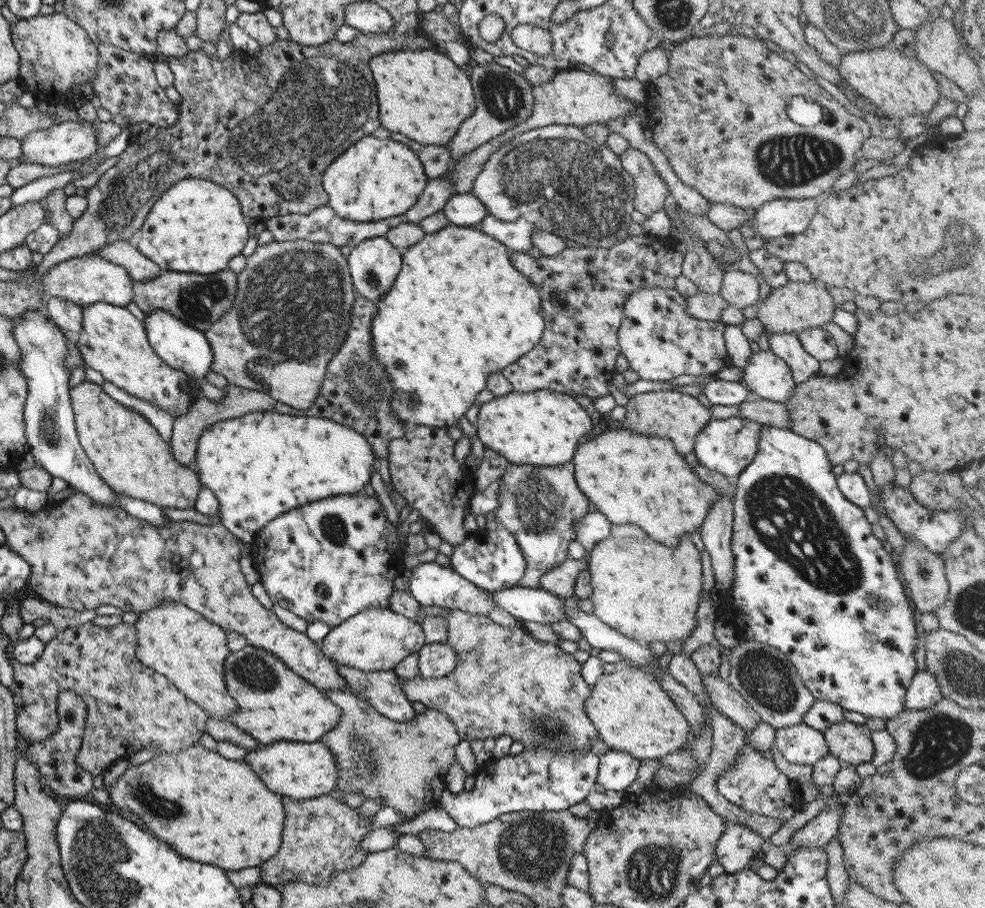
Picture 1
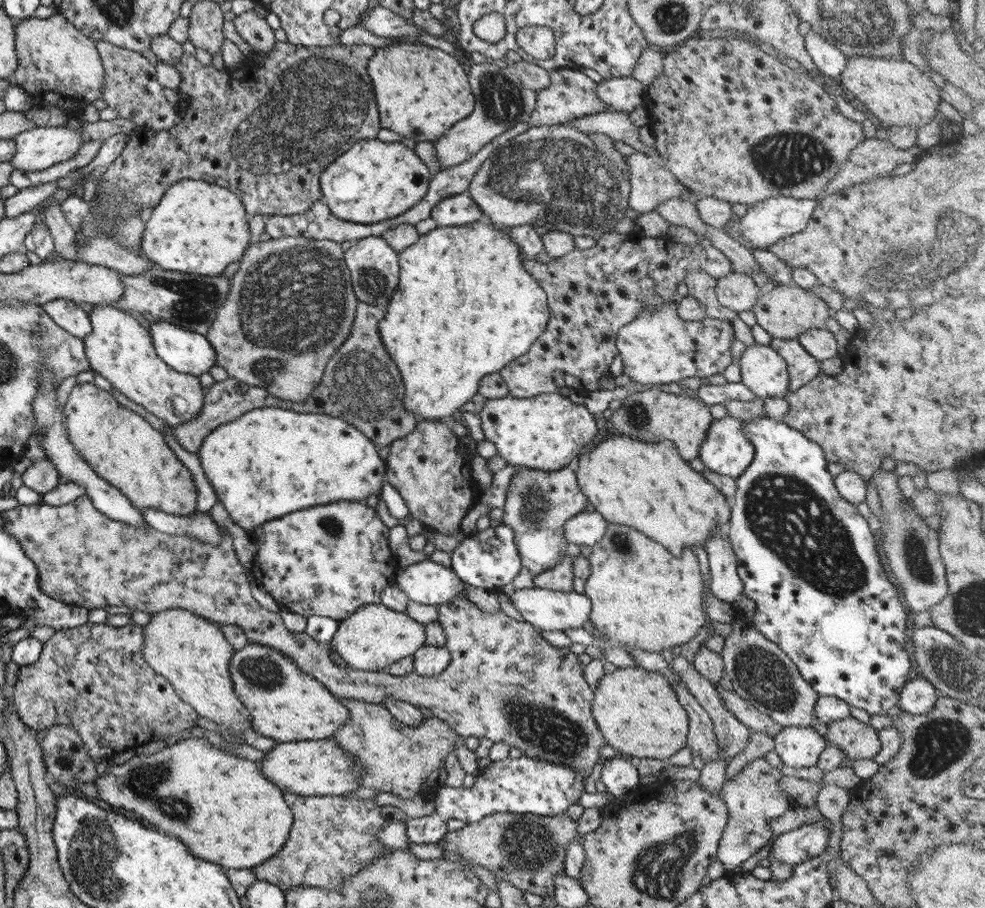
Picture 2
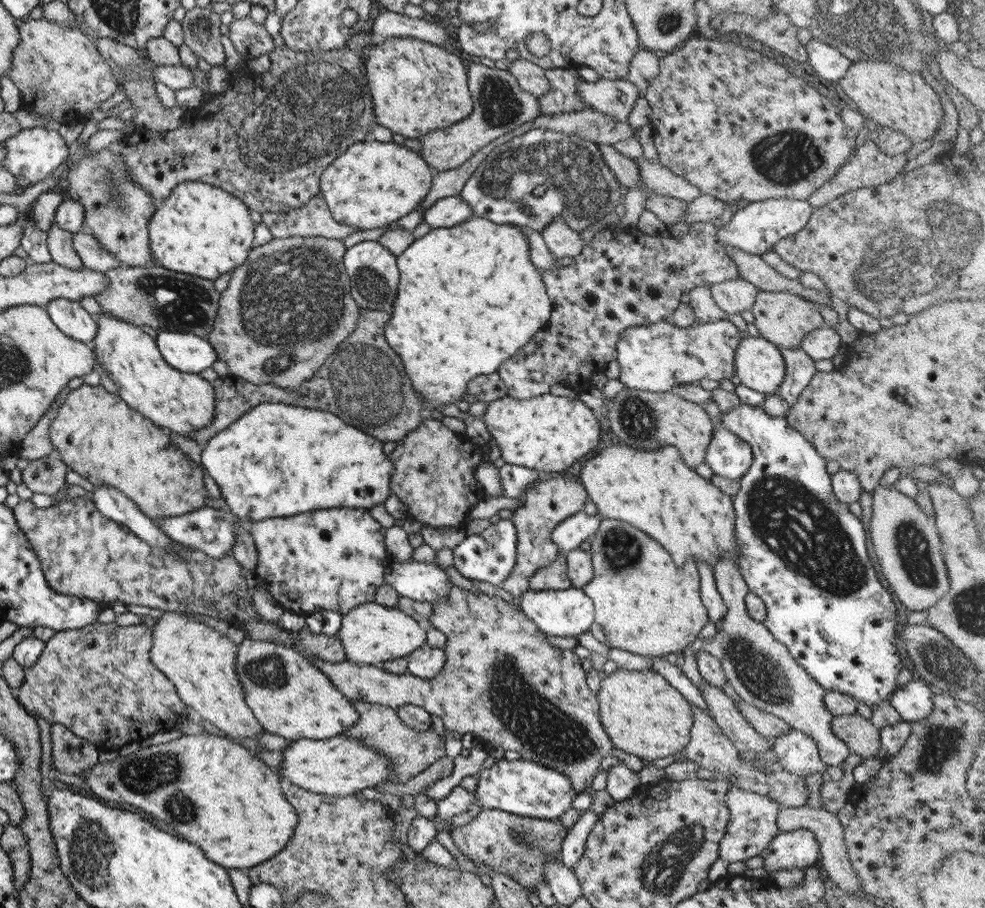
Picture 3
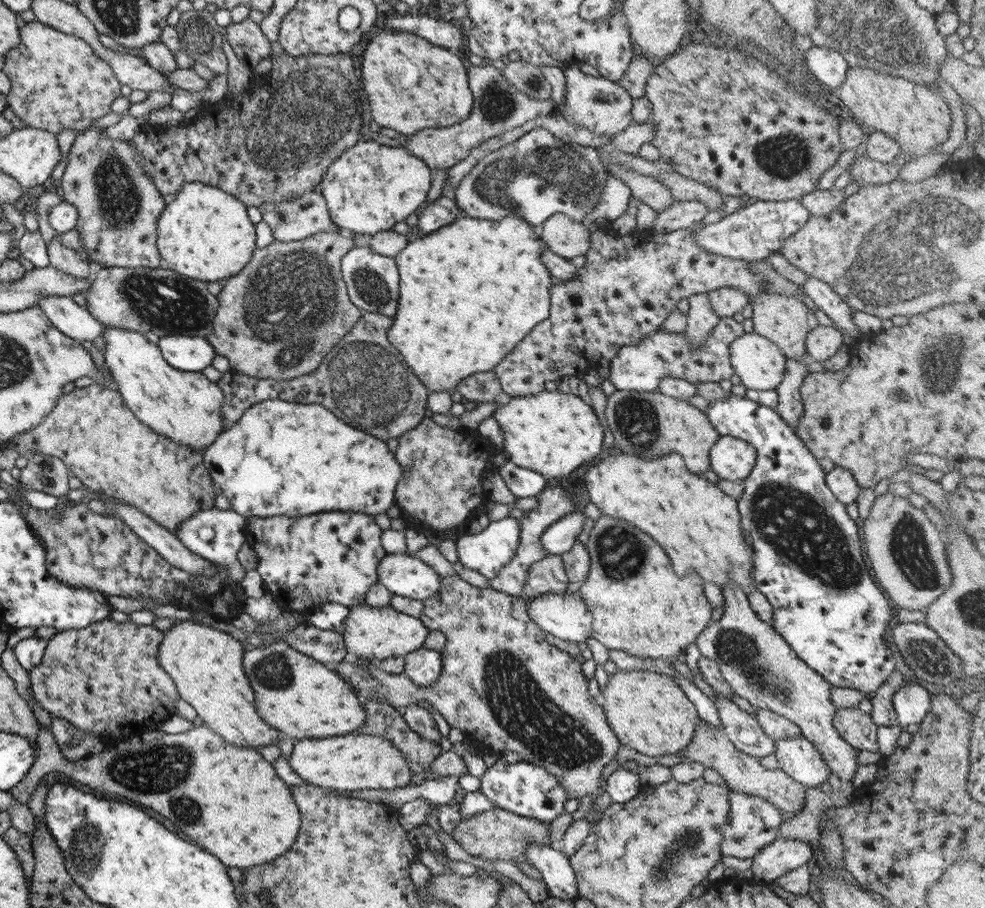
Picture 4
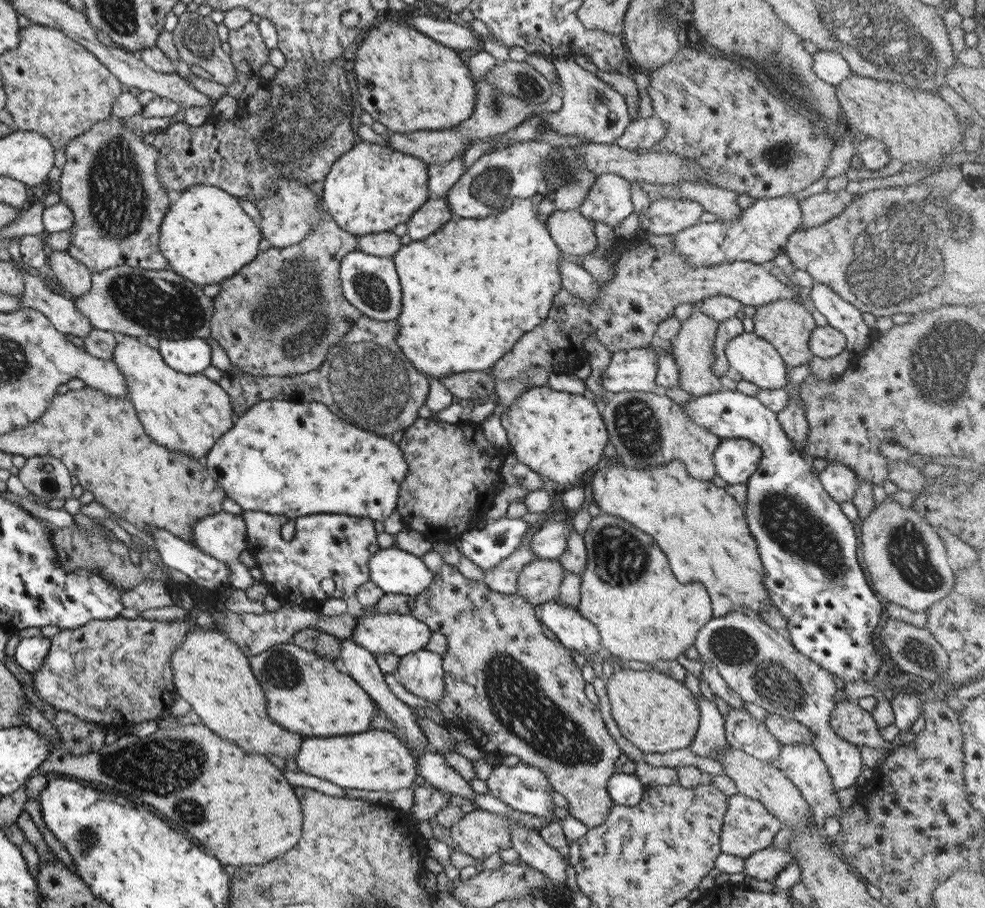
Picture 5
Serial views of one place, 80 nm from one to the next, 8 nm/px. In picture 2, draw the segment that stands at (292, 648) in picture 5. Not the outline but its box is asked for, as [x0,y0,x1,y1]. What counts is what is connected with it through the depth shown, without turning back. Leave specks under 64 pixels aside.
[228,643,349,742]

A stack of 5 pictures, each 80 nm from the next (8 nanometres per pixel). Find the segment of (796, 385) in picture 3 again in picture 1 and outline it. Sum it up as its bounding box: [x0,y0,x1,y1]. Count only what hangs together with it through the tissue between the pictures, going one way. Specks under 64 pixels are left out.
[768,333,819,383]

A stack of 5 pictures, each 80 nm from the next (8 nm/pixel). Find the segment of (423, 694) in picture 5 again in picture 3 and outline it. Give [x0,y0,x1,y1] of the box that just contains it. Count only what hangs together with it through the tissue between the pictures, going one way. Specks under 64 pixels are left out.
[406,645,446,679]

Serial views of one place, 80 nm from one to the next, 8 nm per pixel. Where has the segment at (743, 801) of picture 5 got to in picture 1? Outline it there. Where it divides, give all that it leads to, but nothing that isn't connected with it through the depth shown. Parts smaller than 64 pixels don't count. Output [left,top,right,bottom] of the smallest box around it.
[715,733,801,873]

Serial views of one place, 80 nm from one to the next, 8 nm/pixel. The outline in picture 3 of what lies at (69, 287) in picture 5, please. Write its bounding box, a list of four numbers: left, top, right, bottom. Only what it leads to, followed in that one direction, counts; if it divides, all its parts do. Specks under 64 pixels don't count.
[46,221,82,270]

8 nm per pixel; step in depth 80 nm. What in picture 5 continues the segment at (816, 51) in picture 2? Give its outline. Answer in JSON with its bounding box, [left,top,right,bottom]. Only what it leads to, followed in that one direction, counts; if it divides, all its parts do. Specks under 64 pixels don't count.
[810,49,851,88]

